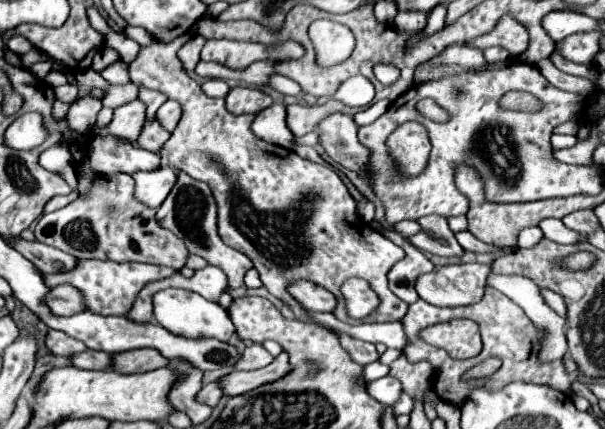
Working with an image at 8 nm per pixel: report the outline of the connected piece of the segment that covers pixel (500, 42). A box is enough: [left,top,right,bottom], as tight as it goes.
[470,18,529,57]

